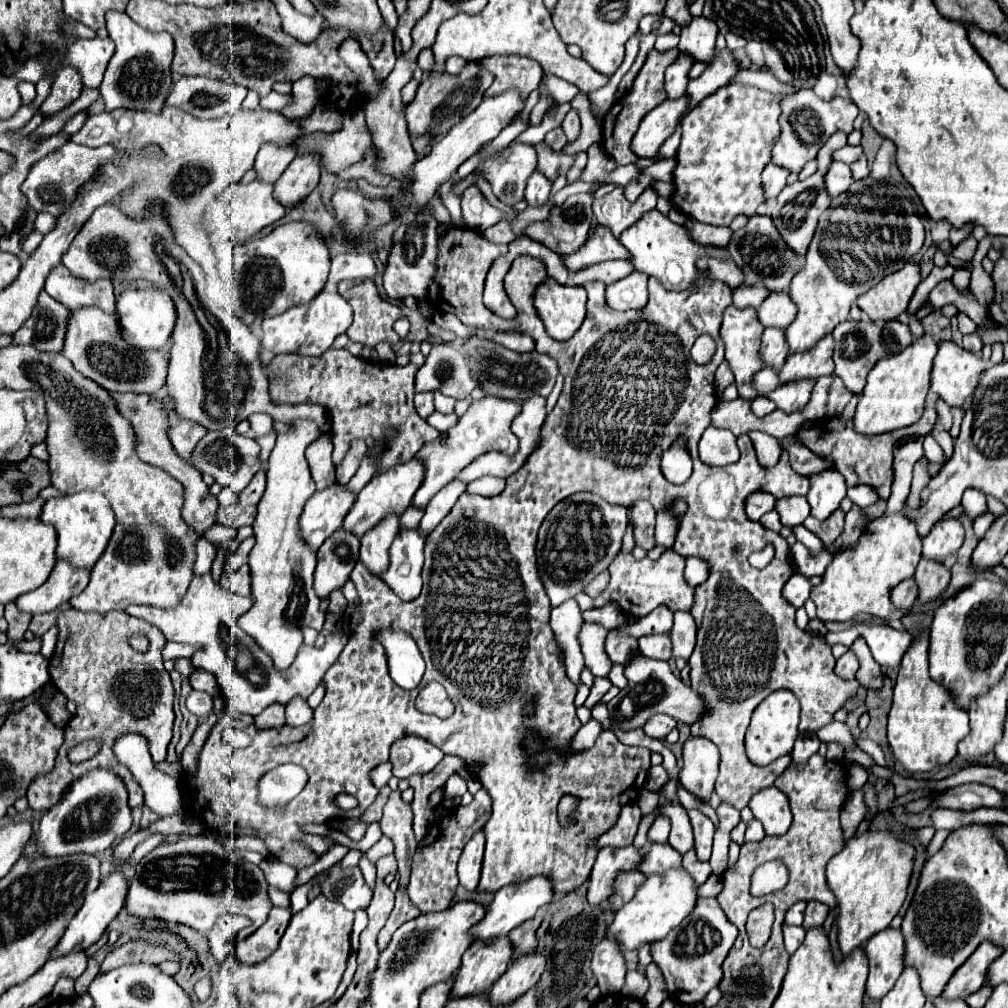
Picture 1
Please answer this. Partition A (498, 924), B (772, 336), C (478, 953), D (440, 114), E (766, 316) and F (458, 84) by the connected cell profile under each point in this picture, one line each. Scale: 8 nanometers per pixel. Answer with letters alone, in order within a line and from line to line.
A
B
C
D F
E

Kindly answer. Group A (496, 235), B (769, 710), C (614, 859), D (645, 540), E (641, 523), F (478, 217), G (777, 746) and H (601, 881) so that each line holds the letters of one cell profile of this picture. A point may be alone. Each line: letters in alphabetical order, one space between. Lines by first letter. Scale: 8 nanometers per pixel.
A
B G
C H
D E
F

